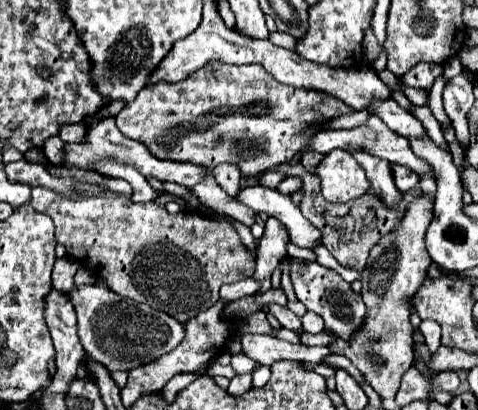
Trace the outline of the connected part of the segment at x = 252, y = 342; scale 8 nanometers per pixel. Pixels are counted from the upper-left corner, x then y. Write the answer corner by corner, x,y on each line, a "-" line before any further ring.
243,334
241,346
243,346
243,354
253,358
257,364
265,364
265,366
271,366
273,362
279,360
319,362
321,358
331,354
329,348
291,344
269,334

